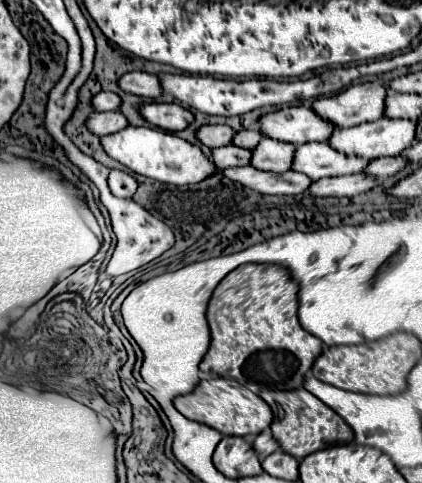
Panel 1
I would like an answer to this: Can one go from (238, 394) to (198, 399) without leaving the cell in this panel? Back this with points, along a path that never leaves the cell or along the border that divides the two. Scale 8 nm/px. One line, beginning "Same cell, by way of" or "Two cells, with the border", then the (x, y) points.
Same cell, by way of (214, 400)

